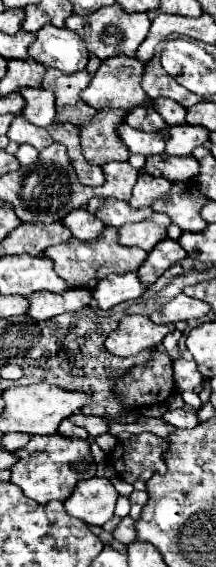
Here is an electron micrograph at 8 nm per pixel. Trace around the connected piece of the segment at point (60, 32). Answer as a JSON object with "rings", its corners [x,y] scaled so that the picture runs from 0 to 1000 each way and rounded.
{"rings":[[[194,46],[130,85],[130,99],[204,120],[259,120],[296,131],[389,123],[407,113],[398,74],[306,49]]]}

